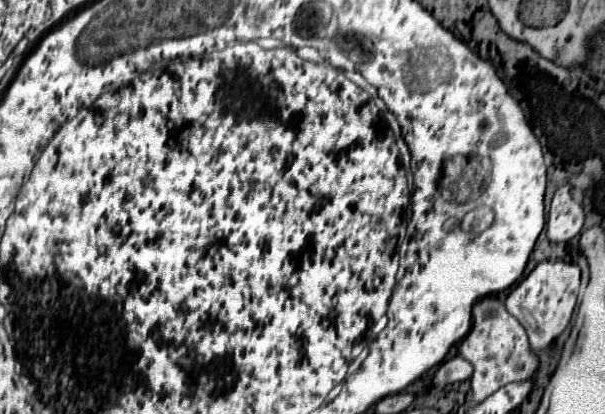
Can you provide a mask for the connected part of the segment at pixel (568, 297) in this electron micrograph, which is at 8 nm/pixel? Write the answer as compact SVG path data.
M563 260L554 262L542 262L538 264L506 298L506 308L512 316L516 316L516 320L526 328L528 332L528 340L530 340L530 348L534 354L540 354L542 350L546 350L568 326L574 306L576 306L576 298L578 298L578 290L581 285L581 270L578 265Z

